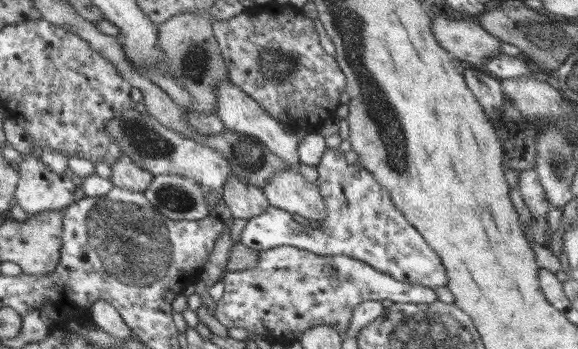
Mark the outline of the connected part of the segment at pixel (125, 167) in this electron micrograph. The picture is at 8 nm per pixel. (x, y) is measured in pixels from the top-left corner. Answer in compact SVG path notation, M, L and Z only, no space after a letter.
M122 155L111 165L113 176L111 181L115 187L137 190L139 193L151 185L154 175L146 169L141 169L129 156Z

